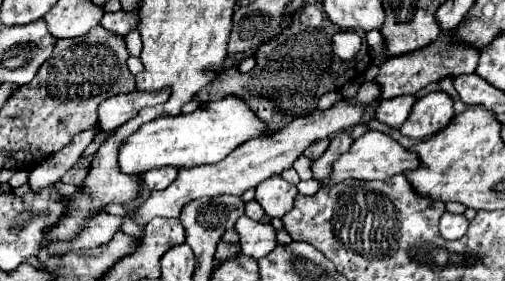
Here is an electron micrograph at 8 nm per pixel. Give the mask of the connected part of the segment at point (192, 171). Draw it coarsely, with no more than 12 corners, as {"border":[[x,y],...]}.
{"border":[[365,106],[325,112],[243,142],[213,166],[179,170],[131,218],[179,218],[203,196],[241,196],[291,168],[315,140],[359,124]]}

